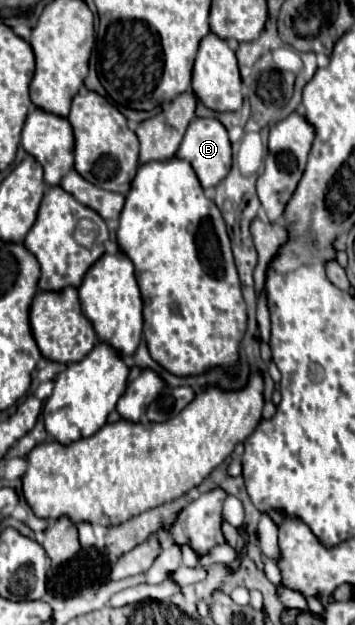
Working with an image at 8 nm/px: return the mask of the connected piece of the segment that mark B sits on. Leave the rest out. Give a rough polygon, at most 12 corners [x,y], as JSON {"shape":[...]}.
{"shape":[[215,117],[189,123],[179,159],[203,189],[231,169],[231,141]]}

